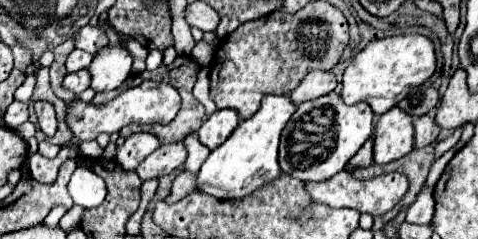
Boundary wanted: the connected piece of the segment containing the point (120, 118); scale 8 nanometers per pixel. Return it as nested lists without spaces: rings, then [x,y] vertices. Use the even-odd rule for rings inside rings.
[[[143,81],[139,87],[133,87],[125,93],[121,93],[119,97],[115,97],[113,101],[109,101],[105,105],[85,103],[79,97],[73,99],[71,103],[67,103],[65,123],[69,125],[69,129],[77,141],[91,141],[99,133],[109,133],[109,135],[119,133],[125,125],[131,125],[131,123],[163,123],[163,125],[171,123],[173,117],[177,115],[179,107],[181,107],[181,97],[179,97],[177,89],[173,89],[173,85]]]

